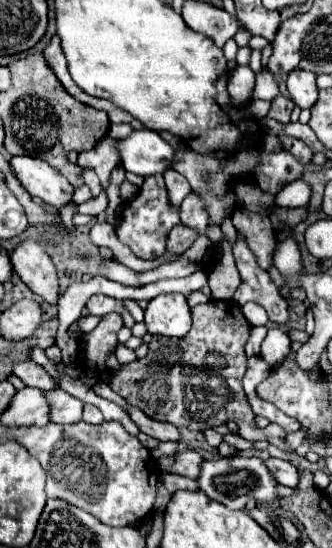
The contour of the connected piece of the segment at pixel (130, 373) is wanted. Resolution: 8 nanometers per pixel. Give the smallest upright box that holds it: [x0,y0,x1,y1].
[112,301,292,453]

